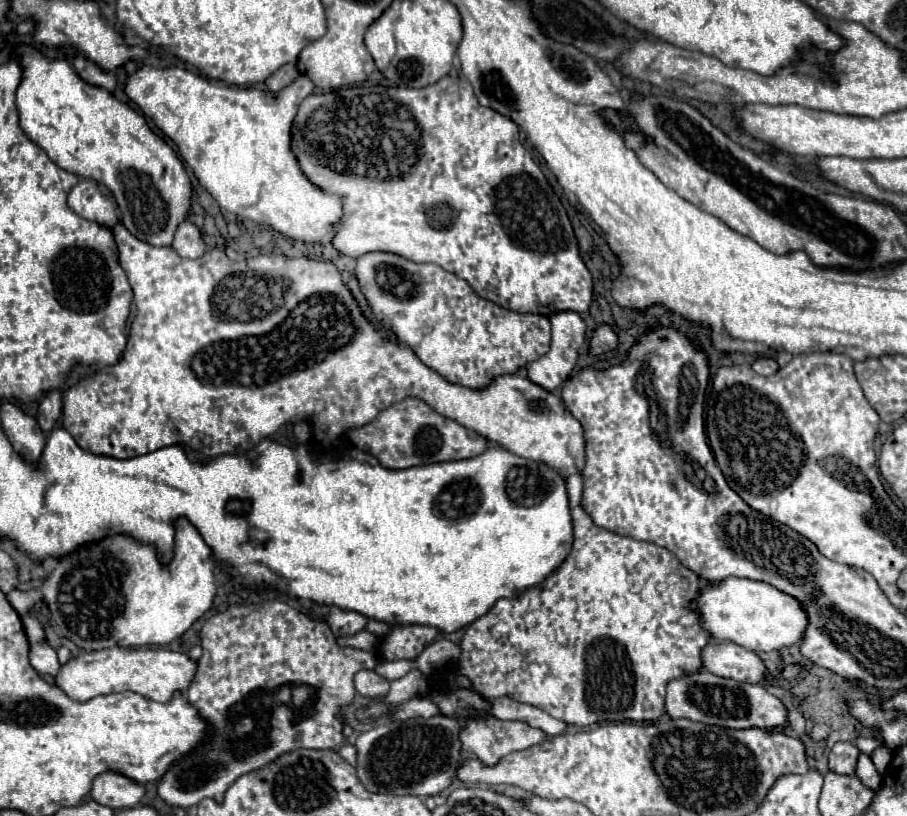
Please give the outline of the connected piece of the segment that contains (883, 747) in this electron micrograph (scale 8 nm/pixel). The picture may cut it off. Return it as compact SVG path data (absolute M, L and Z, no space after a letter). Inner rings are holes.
M881 743L881 745L873 751L871 759L873 759L875 769L879 771L879 775L883 775L885 769L887 769L887 765L889 765L889 761L891 761L891 749L889 749L889 745L887 745L887 743Z

